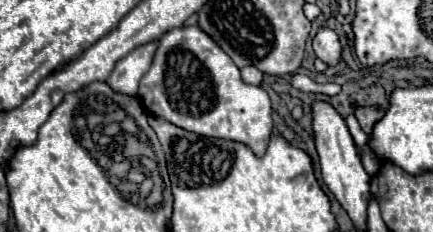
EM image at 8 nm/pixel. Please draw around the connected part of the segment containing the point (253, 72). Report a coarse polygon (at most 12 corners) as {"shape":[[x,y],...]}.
{"shape":[[246,66],[242,80],[258,86],[264,76],[256,66]]}

